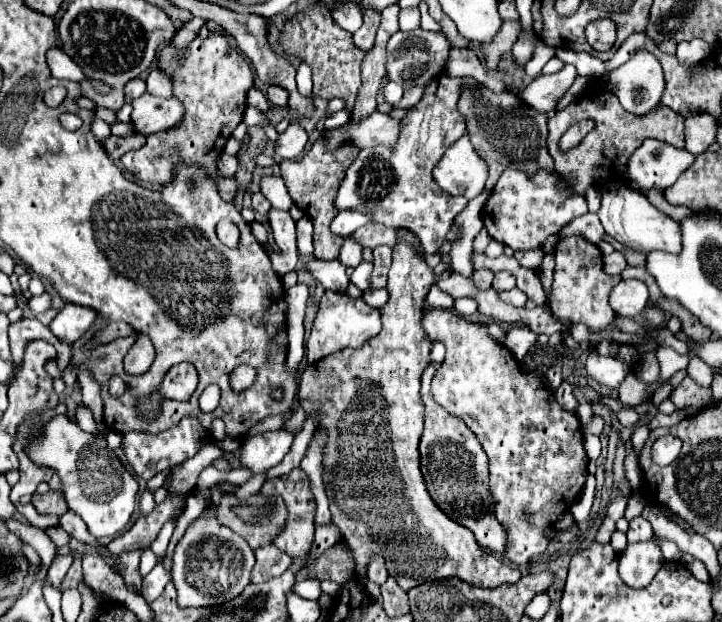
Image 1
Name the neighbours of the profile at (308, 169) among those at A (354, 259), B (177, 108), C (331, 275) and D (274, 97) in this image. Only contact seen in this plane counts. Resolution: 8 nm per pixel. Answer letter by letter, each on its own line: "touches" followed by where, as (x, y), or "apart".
A: touches (340, 248)
B: apart
C: touches (325, 258)
D: apart

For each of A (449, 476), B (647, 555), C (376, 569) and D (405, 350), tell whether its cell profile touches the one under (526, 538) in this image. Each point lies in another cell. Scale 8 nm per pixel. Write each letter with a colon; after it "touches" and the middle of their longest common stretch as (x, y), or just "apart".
A: touches (484, 452)
B: apart
C: apart
D: touches (424, 327)

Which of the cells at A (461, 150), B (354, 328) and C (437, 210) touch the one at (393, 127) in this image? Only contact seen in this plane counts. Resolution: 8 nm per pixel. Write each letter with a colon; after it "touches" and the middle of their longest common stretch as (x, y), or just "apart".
A: apart
B: apart
C: touches (385, 146)

